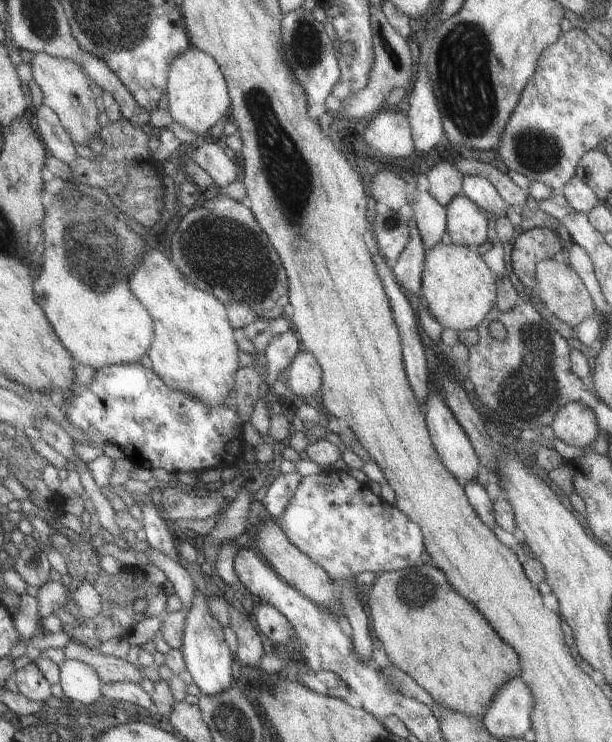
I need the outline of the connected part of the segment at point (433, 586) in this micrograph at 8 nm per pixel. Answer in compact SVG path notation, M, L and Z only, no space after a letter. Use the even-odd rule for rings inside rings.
M418 562L413 567L381 572L377 576L378 580L366 592L367 605L372 628L388 660L413 678L444 708L481 719L494 700L494 694L498 694L510 678L520 676L522 666L514 649L498 636L476 606L452 590L446 574L438 567Z

